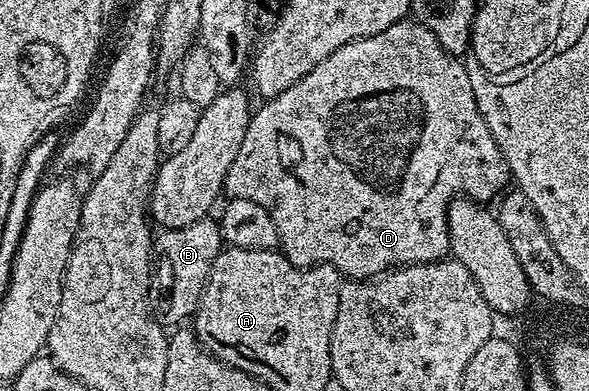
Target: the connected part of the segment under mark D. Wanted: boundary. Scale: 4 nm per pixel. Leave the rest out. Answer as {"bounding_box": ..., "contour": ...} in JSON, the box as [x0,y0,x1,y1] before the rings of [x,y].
{"bounding_box":[224,19,511,279],"contour":[[[416,19],[400,21],[387,27],[387,31],[379,35],[364,37],[361,41],[352,41],[339,47],[339,51],[323,59],[319,67],[303,75],[301,81],[287,87],[287,91],[283,91],[278,97],[268,98],[264,104],[258,113],[256,110],[249,118],[247,135],[243,135],[245,145],[239,147],[237,161],[231,163],[224,192],[229,193],[230,198],[251,199],[251,203],[259,203],[259,207],[263,207],[267,215],[271,215],[277,228],[280,252],[300,269],[308,269],[310,265],[334,265],[345,279],[377,279],[407,265],[422,265],[428,261],[448,258],[449,228],[445,213],[450,203],[458,195],[464,195],[478,203],[489,203],[489,200],[492,202],[502,192],[501,184],[505,180],[508,182],[511,177],[503,151],[499,143],[495,143],[475,103],[475,91],[471,91],[471,79],[467,79],[465,61],[448,53],[436,35]]]}

